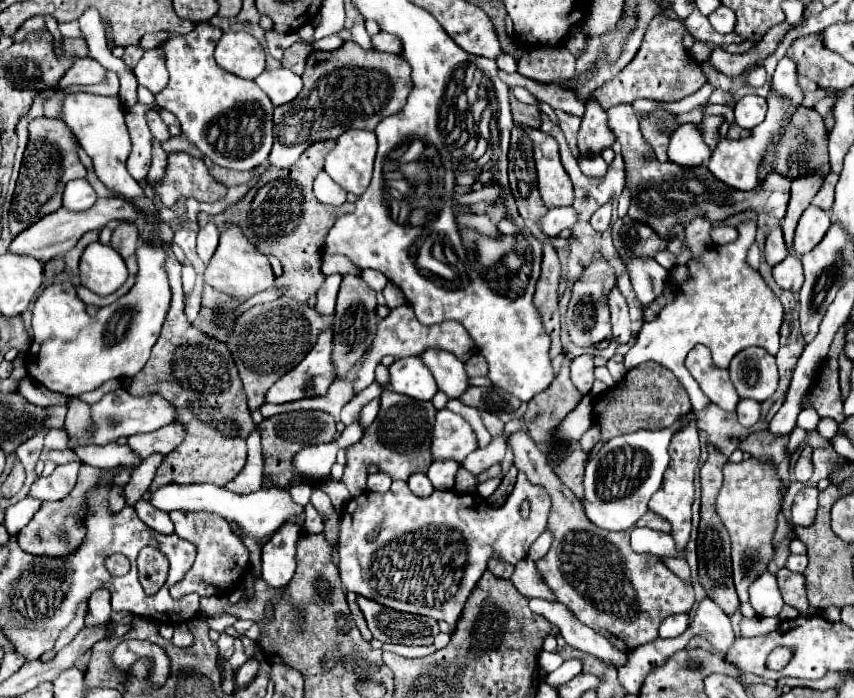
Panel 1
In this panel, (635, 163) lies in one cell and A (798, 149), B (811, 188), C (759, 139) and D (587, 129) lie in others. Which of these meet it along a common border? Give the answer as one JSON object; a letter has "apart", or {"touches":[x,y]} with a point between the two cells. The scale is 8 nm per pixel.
{"A":{"touches":[781,175]},"B":{"touches":[788,201]},"C":{"touches":[726,183]},"D":{"touches":[608,127]}}

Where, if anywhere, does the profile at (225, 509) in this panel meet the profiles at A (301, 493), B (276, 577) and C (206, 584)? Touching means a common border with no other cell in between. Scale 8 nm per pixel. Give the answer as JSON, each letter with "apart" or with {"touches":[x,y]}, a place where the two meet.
{"A":{"touches":[291,496]},"B":{"touches":[261,559]},"C":{"touches":[205,511]}}

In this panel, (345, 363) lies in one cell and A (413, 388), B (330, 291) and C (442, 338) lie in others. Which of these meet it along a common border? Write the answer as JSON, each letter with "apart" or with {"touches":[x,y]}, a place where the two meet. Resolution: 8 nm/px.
{"A":"apart","B":{"touches":[336,295]},"C":{"touches":[373,339]}}

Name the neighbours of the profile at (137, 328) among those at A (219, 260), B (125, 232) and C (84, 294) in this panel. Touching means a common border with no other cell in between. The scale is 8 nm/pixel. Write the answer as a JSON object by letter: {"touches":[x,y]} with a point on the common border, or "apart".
{"A":"apart","B":{"touches":[137,246]},"C":{"touches":[120,295]}}

